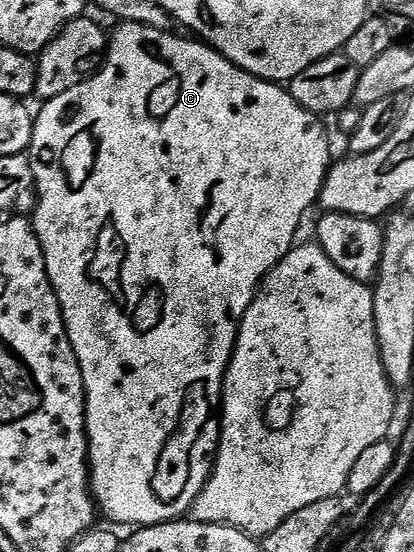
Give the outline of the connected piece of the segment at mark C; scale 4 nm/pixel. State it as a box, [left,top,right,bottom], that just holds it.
[27,23,331,527]

